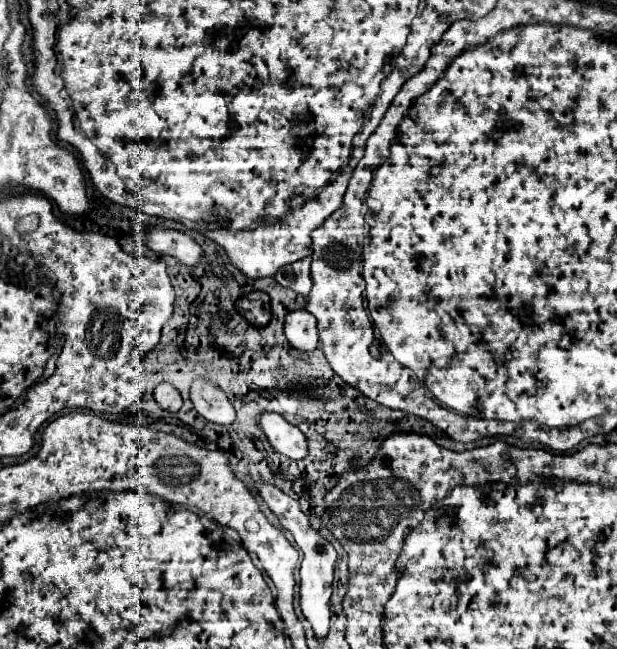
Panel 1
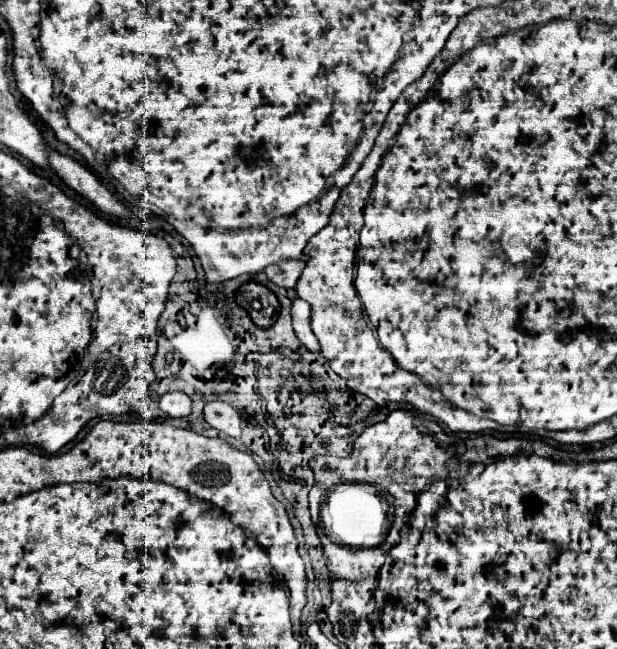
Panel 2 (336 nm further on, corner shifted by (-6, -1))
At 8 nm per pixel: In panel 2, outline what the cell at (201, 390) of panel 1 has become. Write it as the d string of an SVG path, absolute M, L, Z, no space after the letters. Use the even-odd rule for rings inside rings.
M212 401L204 407L204 419L214 429L230 437L240 437L240 415L232 405L222 401Z

